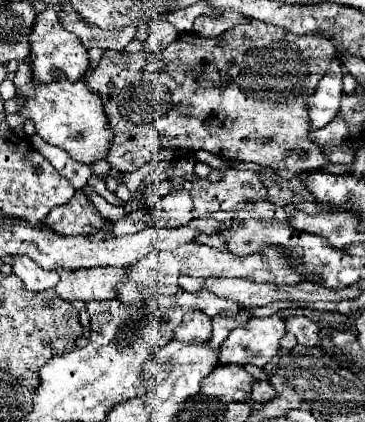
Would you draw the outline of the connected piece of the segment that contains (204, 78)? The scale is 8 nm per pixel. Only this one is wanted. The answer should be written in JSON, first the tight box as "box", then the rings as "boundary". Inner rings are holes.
{"box":[84,19,336,179],"boundary":[[[246,19],[218,37],[200,37],[192,31],[182,33],[182,39],[168,45],[162,57],[150,51],[104,51],[98,67],[84,75],[84,83],[92,93],[102,97],[104,113],[112,129],[112,147],[106,161],[118,173],[132,173],[144,163],[172,161],[204,149],[230,161],[270,165],[280,177],[292,179],[300,169],[332,165],[322,147],[310,139],[306,99],[316,91],[334,55],[336,47],[320,33],[294,35],[282,27]]]}

